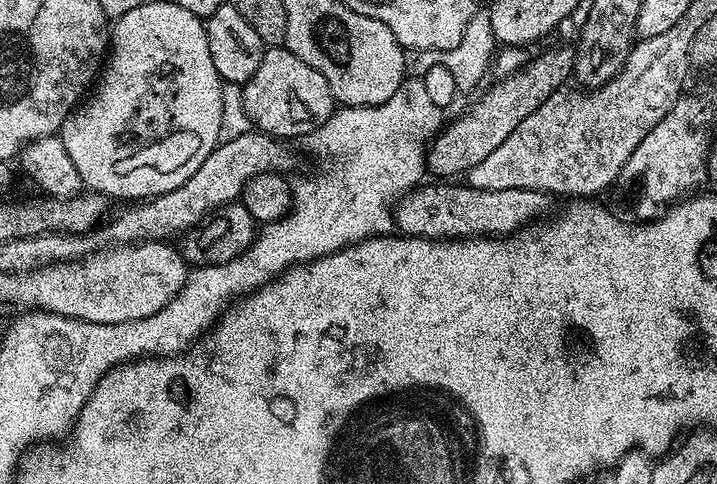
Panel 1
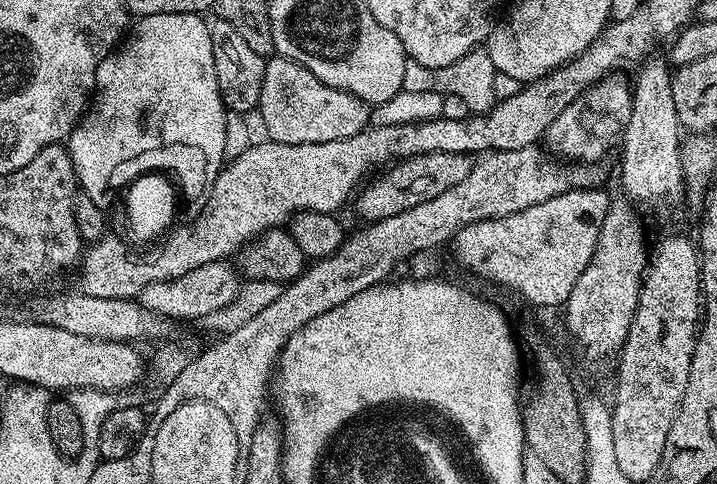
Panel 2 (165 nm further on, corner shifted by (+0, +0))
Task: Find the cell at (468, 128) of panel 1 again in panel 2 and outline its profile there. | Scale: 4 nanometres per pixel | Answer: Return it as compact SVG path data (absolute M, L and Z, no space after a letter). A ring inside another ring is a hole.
M431 152L393 163L387 171L380 174L385 174L385 176L377 175L369 179L357 191L354 197L356 212L364 222L402 214L402 210L410 210L410 206L418 206L418 202L430 202L430 198L438 198L438 194L450 190L450 186L458 186L458 182L462 182L462 178L470 174L473 163L471 155L450 154L449 152Z

